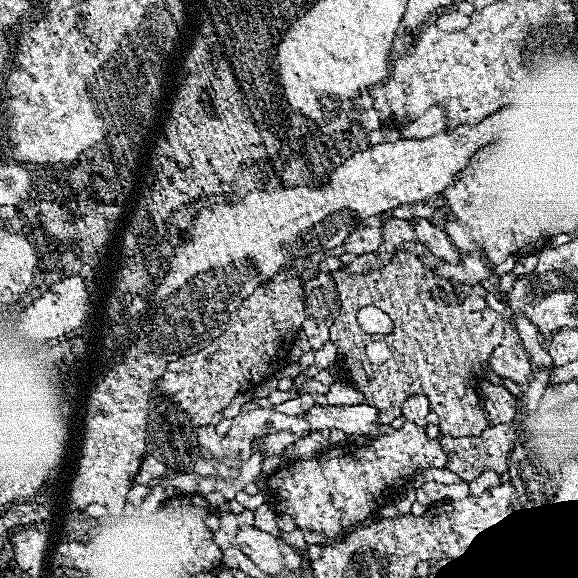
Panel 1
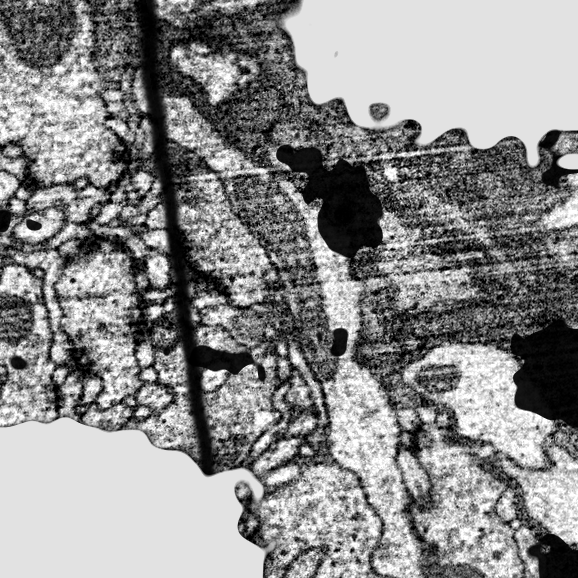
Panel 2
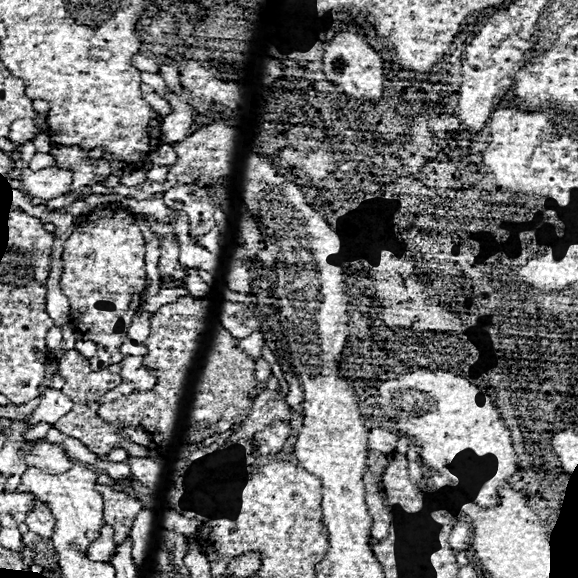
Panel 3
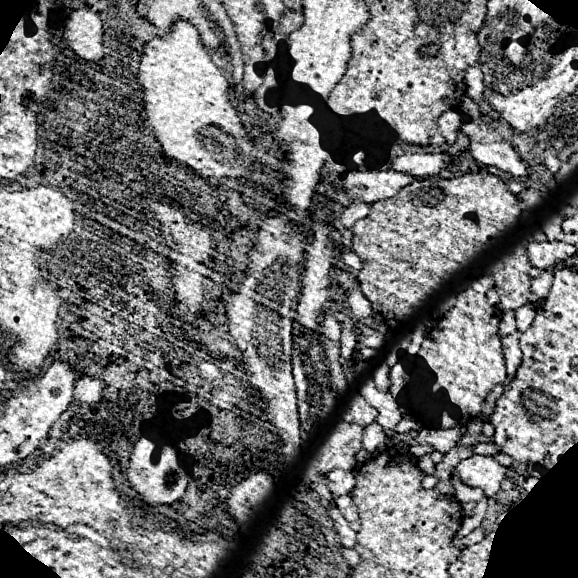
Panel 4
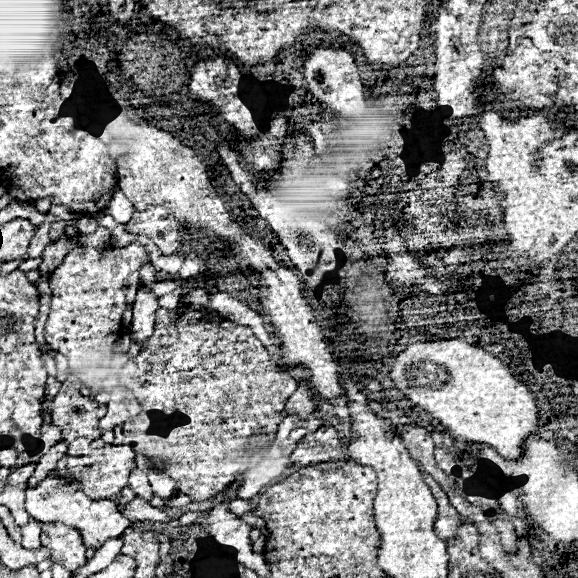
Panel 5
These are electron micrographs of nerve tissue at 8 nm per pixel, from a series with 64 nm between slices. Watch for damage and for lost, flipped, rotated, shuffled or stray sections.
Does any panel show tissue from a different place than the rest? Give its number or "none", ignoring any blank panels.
none

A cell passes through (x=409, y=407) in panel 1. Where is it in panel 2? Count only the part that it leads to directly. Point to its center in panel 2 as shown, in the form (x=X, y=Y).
(x=152, y=395)

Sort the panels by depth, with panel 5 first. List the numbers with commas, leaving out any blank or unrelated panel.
5, 4, 3, 2, 1

